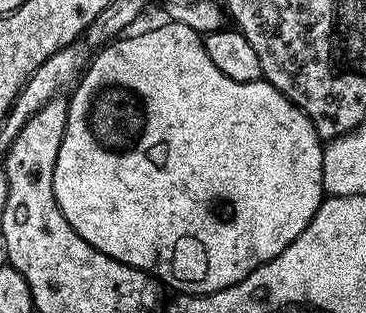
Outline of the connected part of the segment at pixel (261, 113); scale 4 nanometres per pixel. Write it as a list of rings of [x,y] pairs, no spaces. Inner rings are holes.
[[[169,21],[163,24],[163,27],[154,27],[139,35],[119,37],[113,43],[107,43],[91,58],[82,72],[82,78],[73,88],[74,96],[68,99],[68,125],[60,145],[60,157],[56,157],[54,166],[54,192],[68,225],[72,225],[72,229],[76,229],[76,233],[80,233],[80,237],[84,237],[84,241],[88,241],[88,245],[100,253],[124,265],[147,271],[159,284],[166,286],[167,283],[172,290],[178,291],[174,293],[211,295],[214,291],[223,291],[244,281],[257,267],[272,262],[276,256],[284,253],[284,249],[288,249],[288,245],[292,245],[292,241],[304,233],[324,198],[324,143],[318,138],[310,118],[284,93],[265,81],[232,81],[232,77],[220,73],[220,69],[212,65],[212,57],[208,57],[203,36],[199,32],[188,29],[188,25]]]

